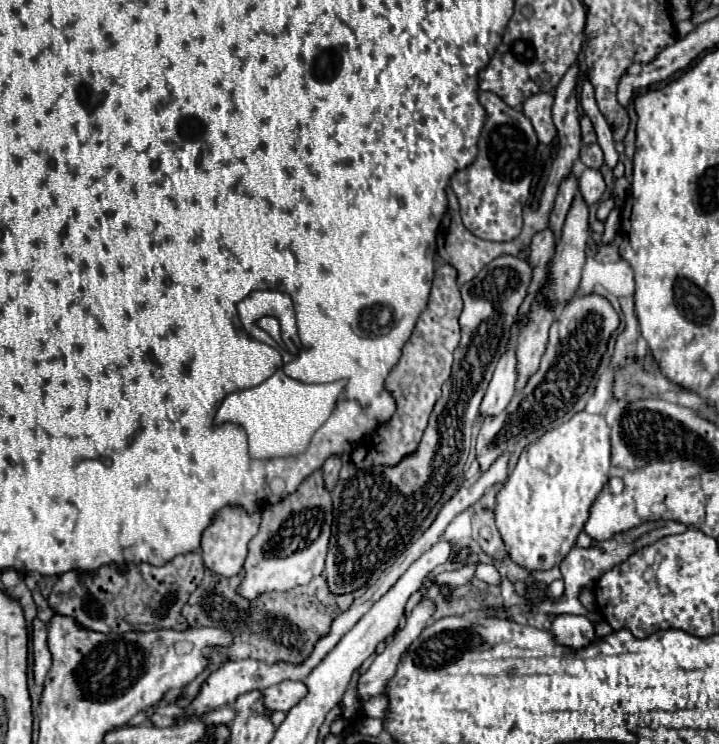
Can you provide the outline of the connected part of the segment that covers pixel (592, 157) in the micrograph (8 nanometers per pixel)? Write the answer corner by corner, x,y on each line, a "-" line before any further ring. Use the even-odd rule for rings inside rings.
597,143
583,145
579,159
583,161
585,167
591,167
591,169
601,169
603,167
603,151
601,151
601,147
597,147

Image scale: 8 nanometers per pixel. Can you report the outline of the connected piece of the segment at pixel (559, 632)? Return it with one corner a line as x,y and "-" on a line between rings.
557,615
553,619
551,633
557,639
557,643
571,649
581,649
595,639
593,623
587,617
579,615

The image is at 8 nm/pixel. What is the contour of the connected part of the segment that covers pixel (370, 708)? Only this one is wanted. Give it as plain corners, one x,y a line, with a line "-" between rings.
385,695
373,697
373,699
369,699
369,701
363,703
363,713
365,713
365,717
377,717
377,719
383,719
385,709
387,709
387,697
385,697

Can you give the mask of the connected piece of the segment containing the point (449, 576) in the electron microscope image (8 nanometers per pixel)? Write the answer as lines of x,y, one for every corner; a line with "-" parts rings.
467,563
459,569
453,569
453,571
445,571
441,575
437,575
437,583
447,583
447,585
453,585
453,587
459,587
459,585
465,585
469,583
473,577
475,577
475,567
477,563

